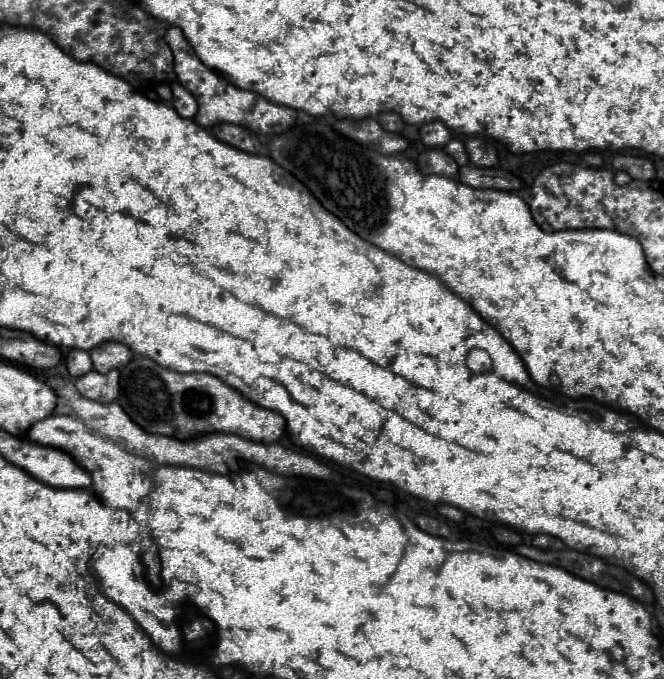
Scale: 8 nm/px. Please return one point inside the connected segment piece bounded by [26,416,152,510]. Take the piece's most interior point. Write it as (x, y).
(119, 477)

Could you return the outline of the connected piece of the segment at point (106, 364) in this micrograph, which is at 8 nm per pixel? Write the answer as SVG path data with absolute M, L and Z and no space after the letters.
M104 342L90 350L90 358L92 358L94 370L100 374L106 374L112 368L120 368L128 364L132 358L132 352L128 346L120 342Z

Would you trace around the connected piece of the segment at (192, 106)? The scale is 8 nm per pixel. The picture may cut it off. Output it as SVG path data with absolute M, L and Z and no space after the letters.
M178 82L172 84L172 92L174 92L174 98L172 98L172 106L176 108L176 112L182 116L182 118L194 118L196 112L198 112L198 104L194 100L194 96L184 90L184 86L180 86Z

